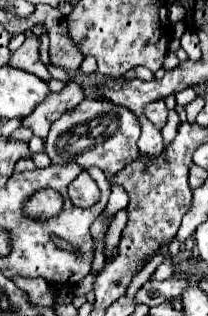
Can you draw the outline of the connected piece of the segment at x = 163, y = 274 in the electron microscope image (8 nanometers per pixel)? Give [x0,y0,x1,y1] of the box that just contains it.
[151,244,175,281]

